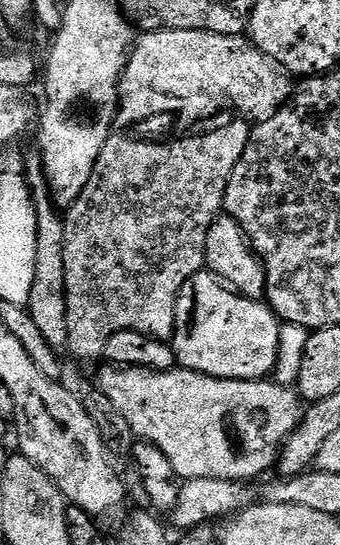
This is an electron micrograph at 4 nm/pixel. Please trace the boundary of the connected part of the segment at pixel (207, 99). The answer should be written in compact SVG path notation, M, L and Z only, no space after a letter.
M159 29L156 33L144 32L132 48L121 76L121 104L115 115L115 125L139 125L150 117L163 117L166 113L176 113L179 117L199 121L209 116L218 105L228 105L239 112L236 114L240 118L258 123L269 120L292 92L292 78L246 36L217 35L213 31Z

